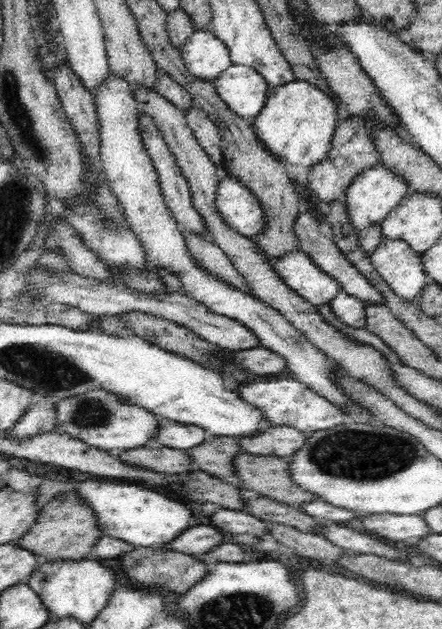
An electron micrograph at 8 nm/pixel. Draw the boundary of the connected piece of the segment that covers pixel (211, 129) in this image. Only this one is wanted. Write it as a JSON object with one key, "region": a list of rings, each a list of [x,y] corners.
{"region":[[[192,105],[190,109],[187,109],[185,117],[202,150],[217,164],[218,179],[222,180],[229,177],[224,166],[219,127],[210,121],[208,115],[196,105]]]}

